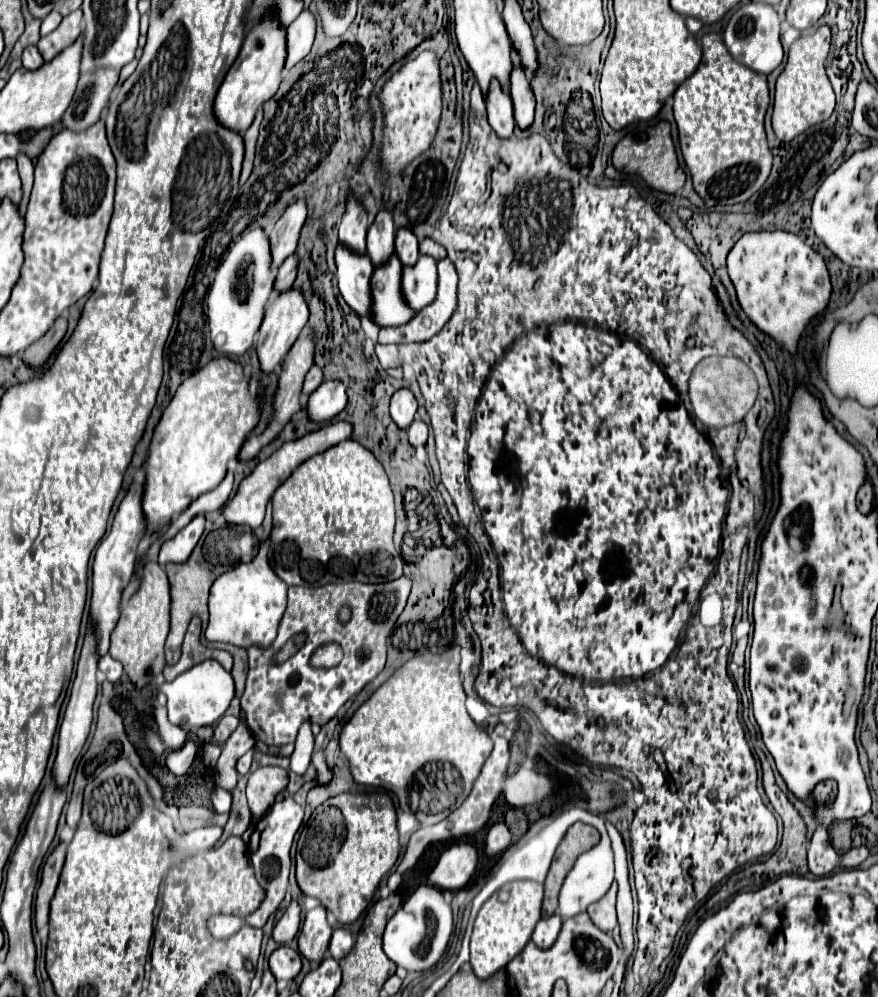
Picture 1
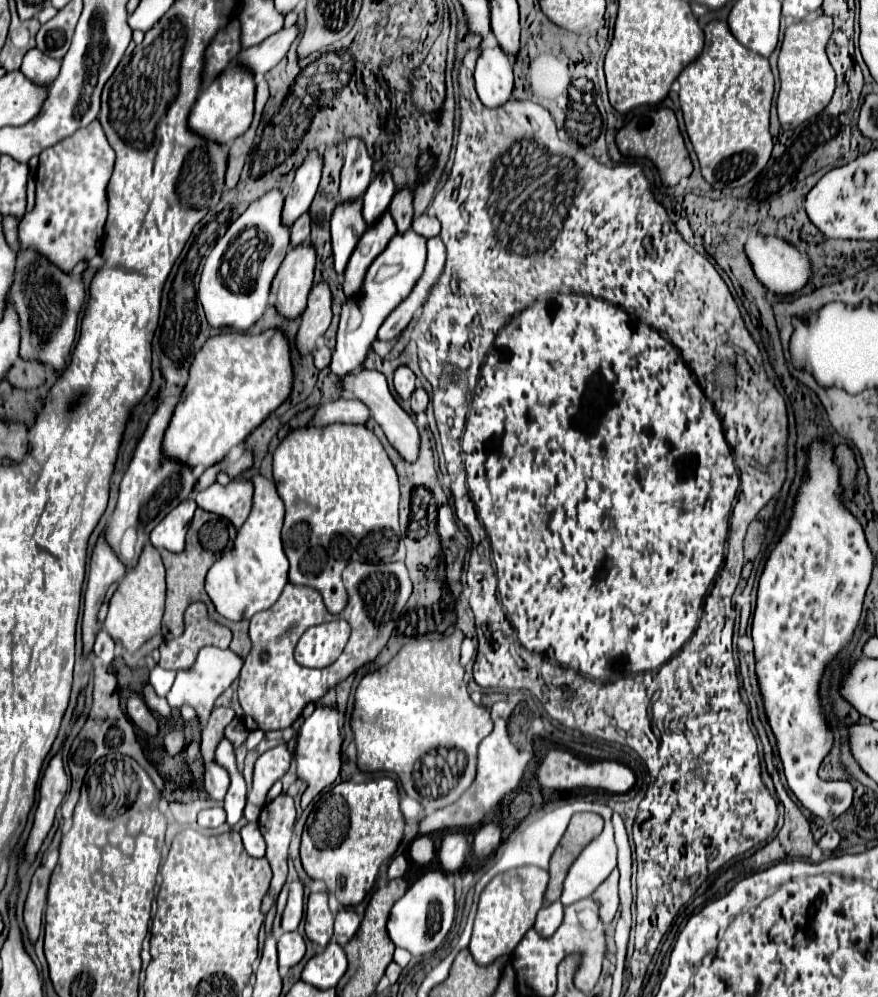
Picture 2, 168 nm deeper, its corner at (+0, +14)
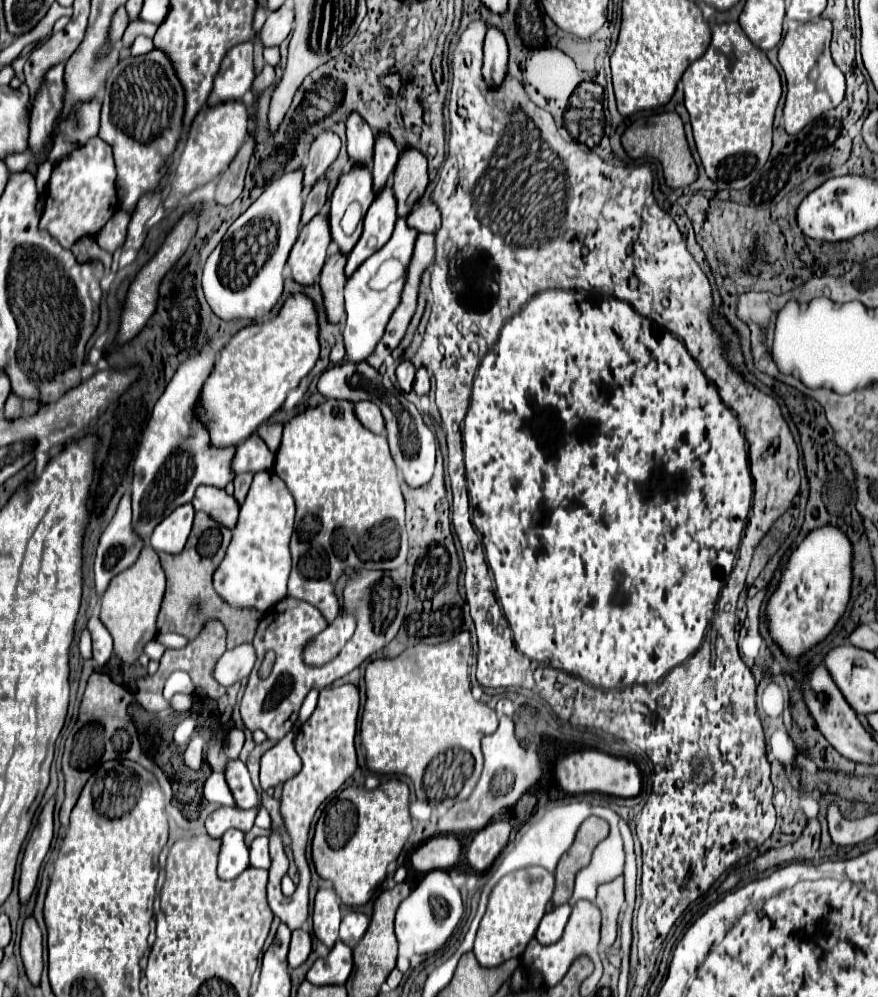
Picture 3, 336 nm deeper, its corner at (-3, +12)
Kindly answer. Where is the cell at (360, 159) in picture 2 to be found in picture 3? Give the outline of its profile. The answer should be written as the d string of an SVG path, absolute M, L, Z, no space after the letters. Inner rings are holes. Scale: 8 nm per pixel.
M352 112L346 120L346 142L348 142L348 156L352 164L372 162L374 132L358 112Z

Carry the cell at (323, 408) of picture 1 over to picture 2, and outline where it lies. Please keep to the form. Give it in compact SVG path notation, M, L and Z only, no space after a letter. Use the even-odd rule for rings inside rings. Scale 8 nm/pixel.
M407 230L405 234L397 234L389 242L389 246L375 258L375 262L367 270L361 294L347 300L347 304L341 310L341 322L339 322L339 330L337 330L337 348L333 352L331 364L329 364L329 370L335 376L343 378L351 370L355 370L363 364L363 360L371 348L371 342L377 336L381 322L389 316L389 312L397 304L401 304L401 300L405 300L409 296L409 290L413 290L413 286L417 284L417 278L421 278L421 270L425 268L425 254L427 254L425 242L427 240L423 236L419 236L413 230Z

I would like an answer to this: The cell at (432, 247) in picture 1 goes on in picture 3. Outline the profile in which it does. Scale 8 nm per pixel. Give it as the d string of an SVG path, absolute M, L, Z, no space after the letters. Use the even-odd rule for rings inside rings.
M434 202L414 206L414 210L408 214L408 226L416 228L418 232L434 234L440 228L440 210Z

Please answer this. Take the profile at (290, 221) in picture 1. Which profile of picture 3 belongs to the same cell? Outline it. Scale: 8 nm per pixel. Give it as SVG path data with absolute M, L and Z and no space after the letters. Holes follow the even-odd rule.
M322 132L310 146L310 156L304 168L304 196L320 176L330 168L340 150L340 138L334 132Z

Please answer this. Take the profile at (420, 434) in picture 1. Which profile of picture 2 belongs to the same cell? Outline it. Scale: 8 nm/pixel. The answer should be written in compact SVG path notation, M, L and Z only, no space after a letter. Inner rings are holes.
M417 388L417 390L413 392L413 396L409 398L409 404L411 404L411 410L413 410L415 414L425 412L425 410L427 410L427 392L425 392L423 388Z

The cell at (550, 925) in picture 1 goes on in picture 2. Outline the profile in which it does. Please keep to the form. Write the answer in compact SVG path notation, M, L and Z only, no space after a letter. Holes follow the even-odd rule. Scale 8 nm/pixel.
M553 902L547 908L541 908L535 920L535 930L539 936L549 938L561 924L563 920L563 904L561 902Z

